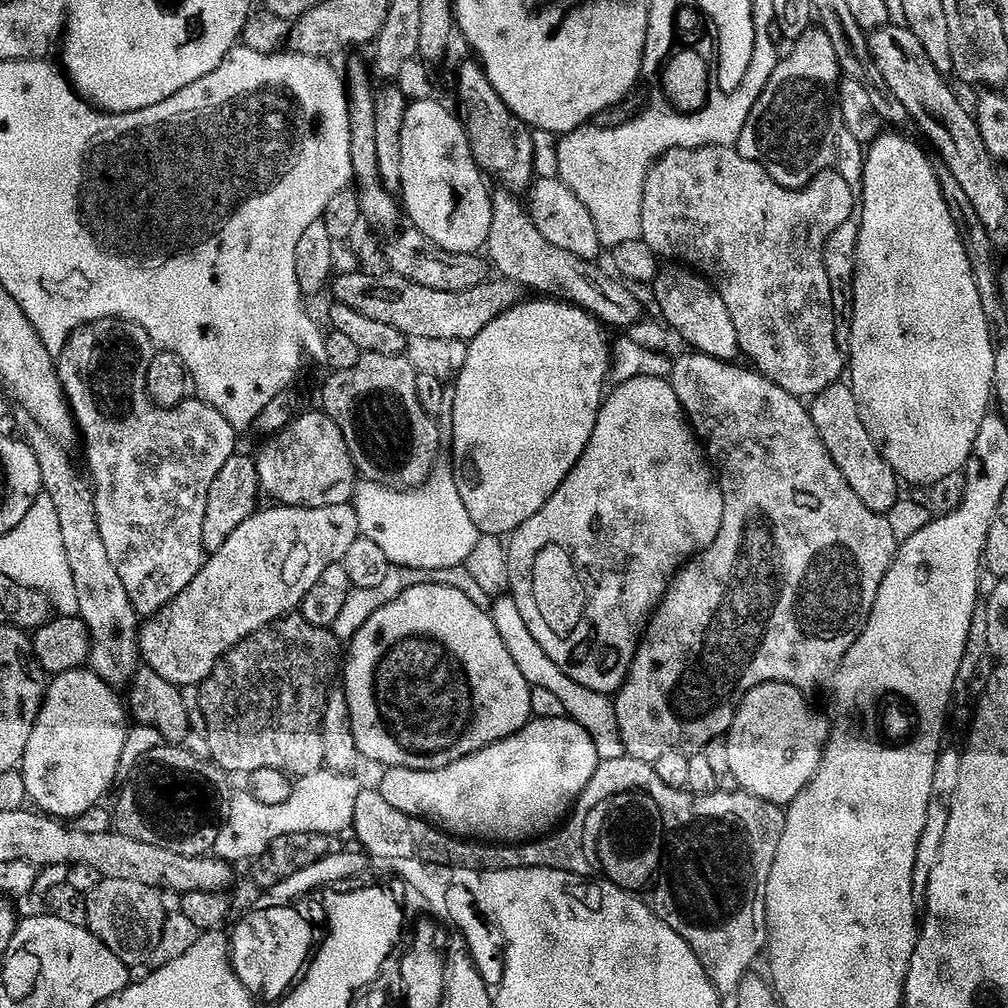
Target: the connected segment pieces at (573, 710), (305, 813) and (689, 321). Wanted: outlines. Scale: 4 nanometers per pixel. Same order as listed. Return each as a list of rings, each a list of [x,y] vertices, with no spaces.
[[[511,596],[497,597],[493,603],[490,617],[499,632],[501,643],[510,650],[515,665],[522,671],[522,676],[526,678],[529,687],[545,688],[559,698],[568,718],[582,725],[594,738],[595,748],[598,750],[601,761],[614,761],[627,755],[617,722],[615,703],[605,693],[592,691],[580,683],[574,682],[549,658],[526,626],[516,600]]]
[[[329,770],[301,776],[298,787],[282,806],[266,806],[254,799],[248,790],[238,793],[232,800],[232,813],[228,821],[219,825],[215,855],[229,862],[255,861],[263,857],[273,842],[283,835],[316,831],[339,837],[342,832],[349,831],[354,822],[354,806],[358,806],[358,794],[362,791],[361,785],[356,785],[355,781],[357,779],[353,775],[343,776]]]
[[[668,266],[657,275],[655,288],[660,312],[664,315],[663,323],[675,332],[683,343],[685,340],[689,349],[722,361],[732,362],[737,359],[735,356],[738,356],[740,343],[738,330],[734,330],[734,322],[730,322],[730,310],[726,310],[726,302],[722,302],[716,289],[703,275],[684,266]]]

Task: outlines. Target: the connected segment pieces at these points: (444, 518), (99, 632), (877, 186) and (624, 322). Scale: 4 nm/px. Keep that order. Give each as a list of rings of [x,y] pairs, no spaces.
[[[361,481],[356,487],[354,507],[363,537],[382,547],[389,563],[397,567],[426,573],[463,567],[482,534],[471,521],[456,484],[447,483],[396,489]]]
[[[33,433],[30,443],[39,459],[45,495],[54,502],[62,526],[63,544],[78,590],[80,618],[91,632],[90,666],[107,687],[129,687],[140,670],[142,657],[139,645],[140,617],[126,592],[122,578],[110,562],[98,528],[95,491],[76,470],[63,445],[44,433]]]
[[[881,134],[867,149],[858,223],[860,233],[854,278],[852,345],[846,349],[846,356],[850,361],[850,376],[852,372],[850,387],[866,430],[899,479],[904,482],[909,480],[912,484],[931,486],[942,482],[942,478],[950,478],[950,474],[961,471],[967,465],[974,450],[974,438],[978,438],[978,426],[982,426],[982,418],[989,415],[988,403],[992,400],[992,388],[994,389],[996,356],[992,330],[988,327],[988,319],[982,310],[982,298],[978,298],[978,286],[974,282],[970,258],[960,241],[958,226],[954,226],[954,218],[950,218],[950,210],[944,201],[937,169],[932,169],[931,162],[924,157],[923,150],[914,141],[907,140],[904,136]]]
[[[499,191],[492,192],[492,225],[486,256],[491,267],[495,271],[497,268],[500,271],[497,273],[503,279],[513,280],[524,290],[533,288],[541,292],[541,297],[555,298],[583,308],[604,326],[613,324],[616,328],[630,330],[635,324],[641,323],[640,300],[627,283],[611,275],[608,277],[602,269],[595,268],[597,265],[593,261],[578,258],[570,254],[570,250],[554,246],[554,242],[546,242],[546,238],[538,234],[538,226],[534,226],[527,207],[523,203],[519,204],[516,201],[519,199],[511,191]]]

